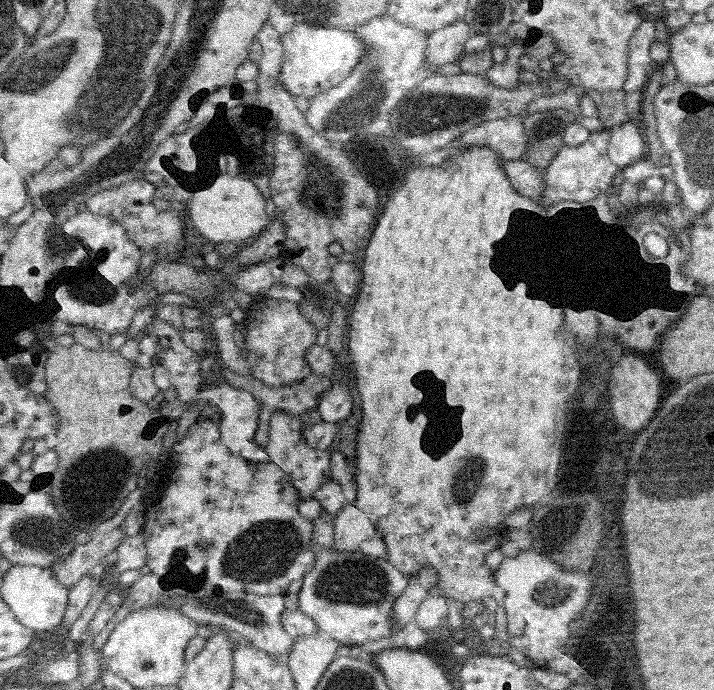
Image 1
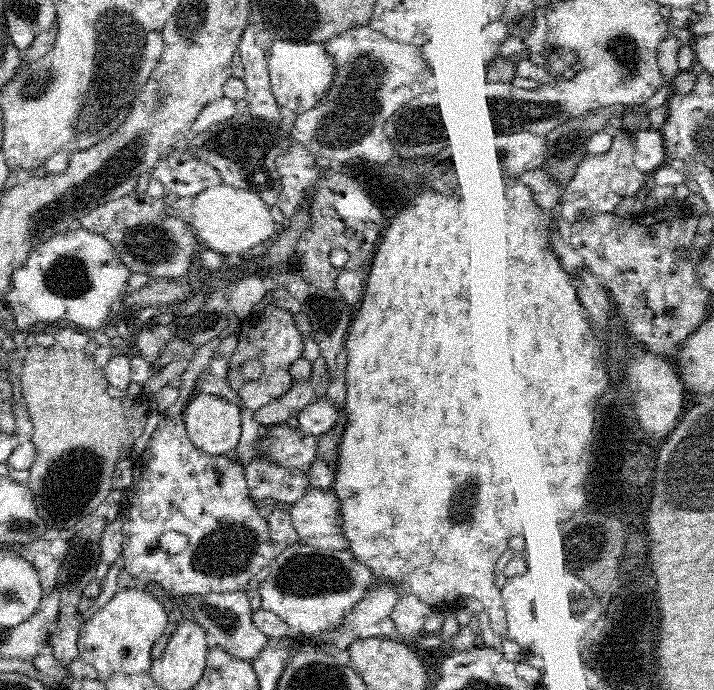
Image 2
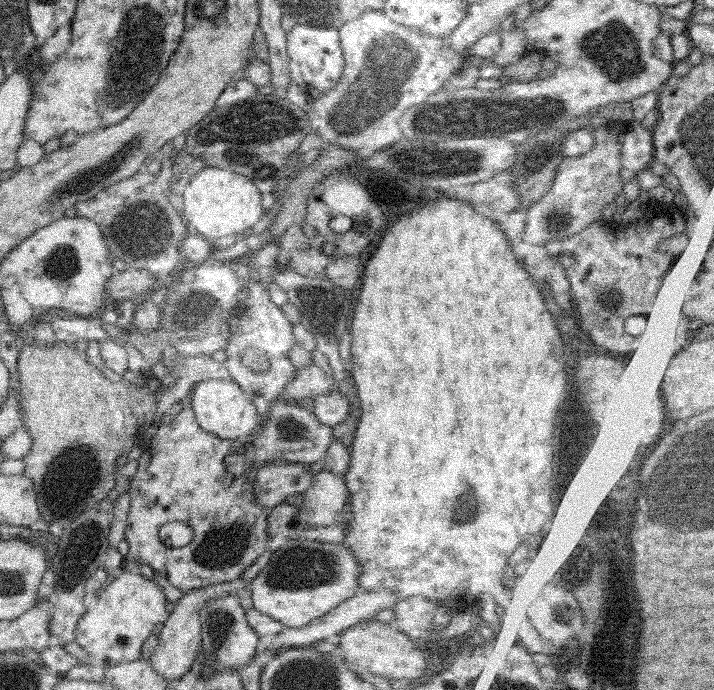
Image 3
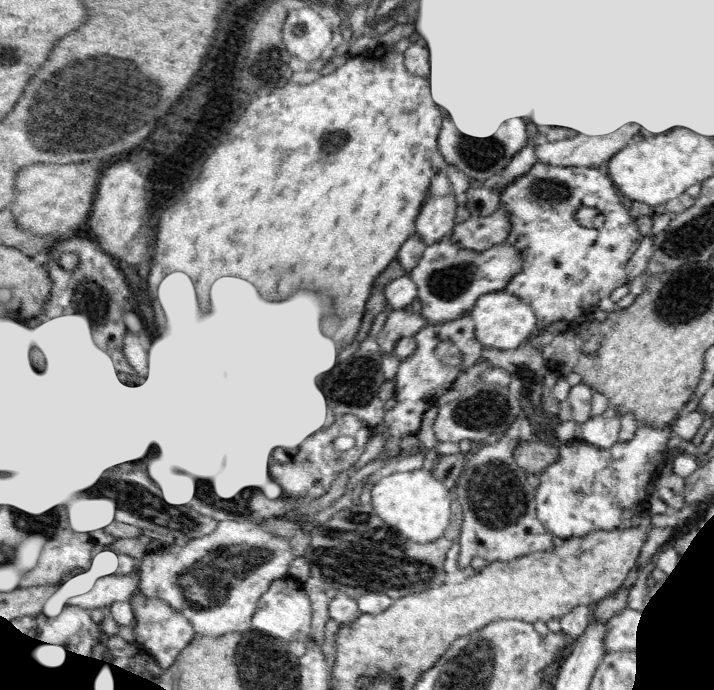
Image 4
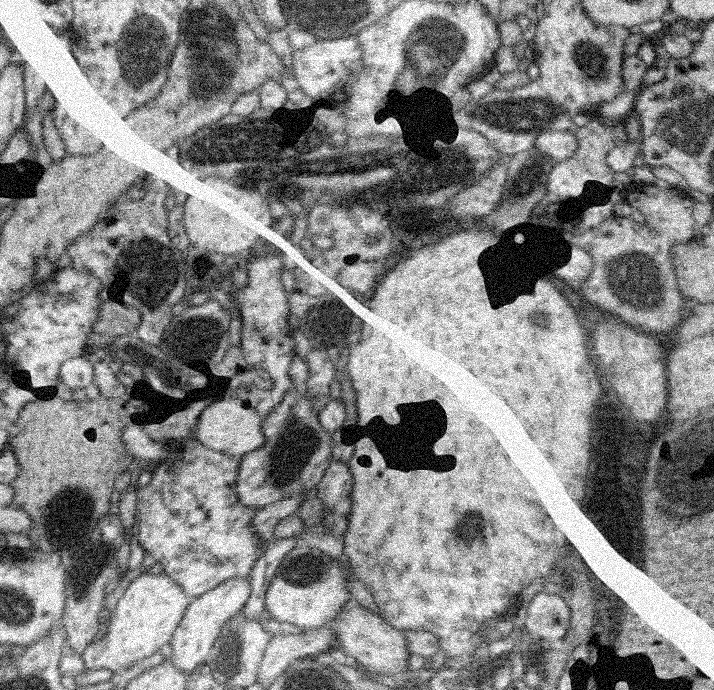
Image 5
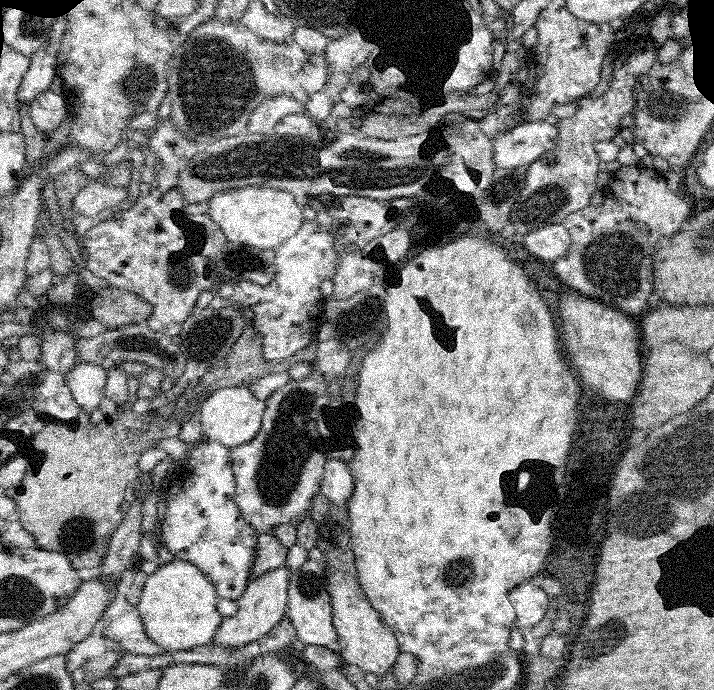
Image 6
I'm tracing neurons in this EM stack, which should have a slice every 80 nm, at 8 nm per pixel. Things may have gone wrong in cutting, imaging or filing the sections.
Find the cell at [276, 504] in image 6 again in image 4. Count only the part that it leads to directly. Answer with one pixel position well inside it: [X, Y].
[452, 276]

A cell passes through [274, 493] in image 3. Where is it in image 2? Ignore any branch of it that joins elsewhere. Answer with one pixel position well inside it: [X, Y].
[265, 481]

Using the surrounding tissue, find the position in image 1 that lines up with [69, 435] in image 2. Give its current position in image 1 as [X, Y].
[87, 444]

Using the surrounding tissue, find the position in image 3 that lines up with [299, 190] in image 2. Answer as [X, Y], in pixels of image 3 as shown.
[293, 178]

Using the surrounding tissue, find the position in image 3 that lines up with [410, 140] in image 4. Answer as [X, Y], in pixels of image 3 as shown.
[383, 550]

